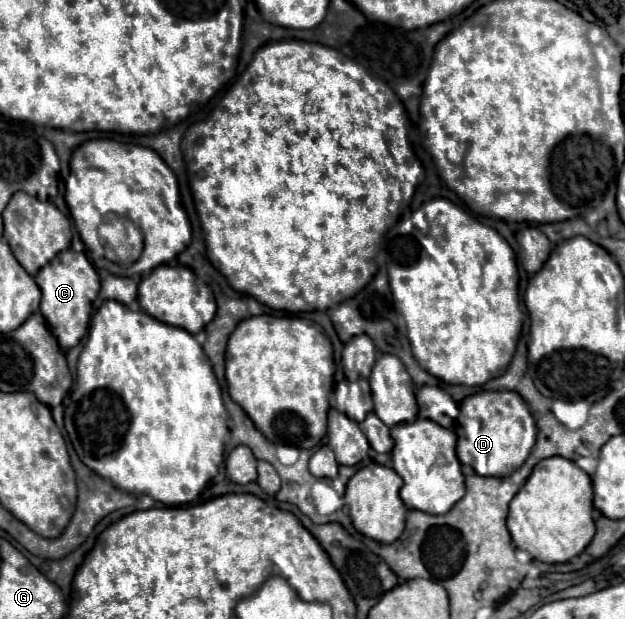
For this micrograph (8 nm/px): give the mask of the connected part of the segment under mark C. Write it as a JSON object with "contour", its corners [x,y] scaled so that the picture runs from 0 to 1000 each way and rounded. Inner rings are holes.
{"contour":[[[102,404],[77,430],[64,433],[54,452],[67,468],[67,485],[64,485],[67,511],[74,514],[96,562],[99,565],[118,562],[141,536],[147,488],[160,468],[160,449],[150,430],[141,423],[141,417],[131,407]]]}

